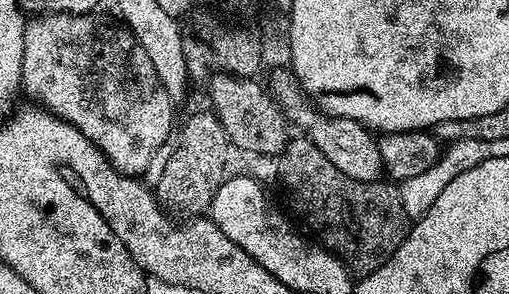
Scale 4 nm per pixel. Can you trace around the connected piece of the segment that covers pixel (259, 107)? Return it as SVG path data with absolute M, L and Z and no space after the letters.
M217 73L208 80L209 103L214 115L219 117L230 144L253 155L276 157L291 138L291 127L280 107L274 103L264 86L253 79L236 79L233 75Z

